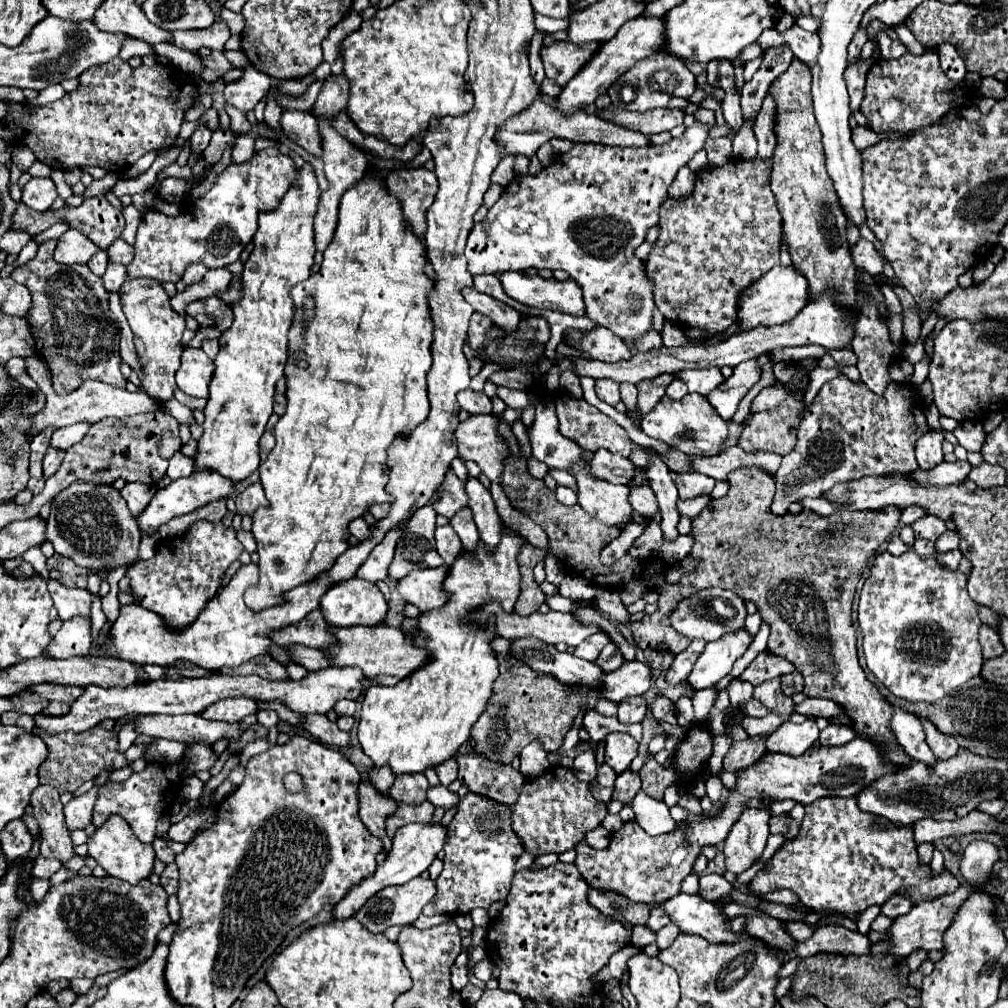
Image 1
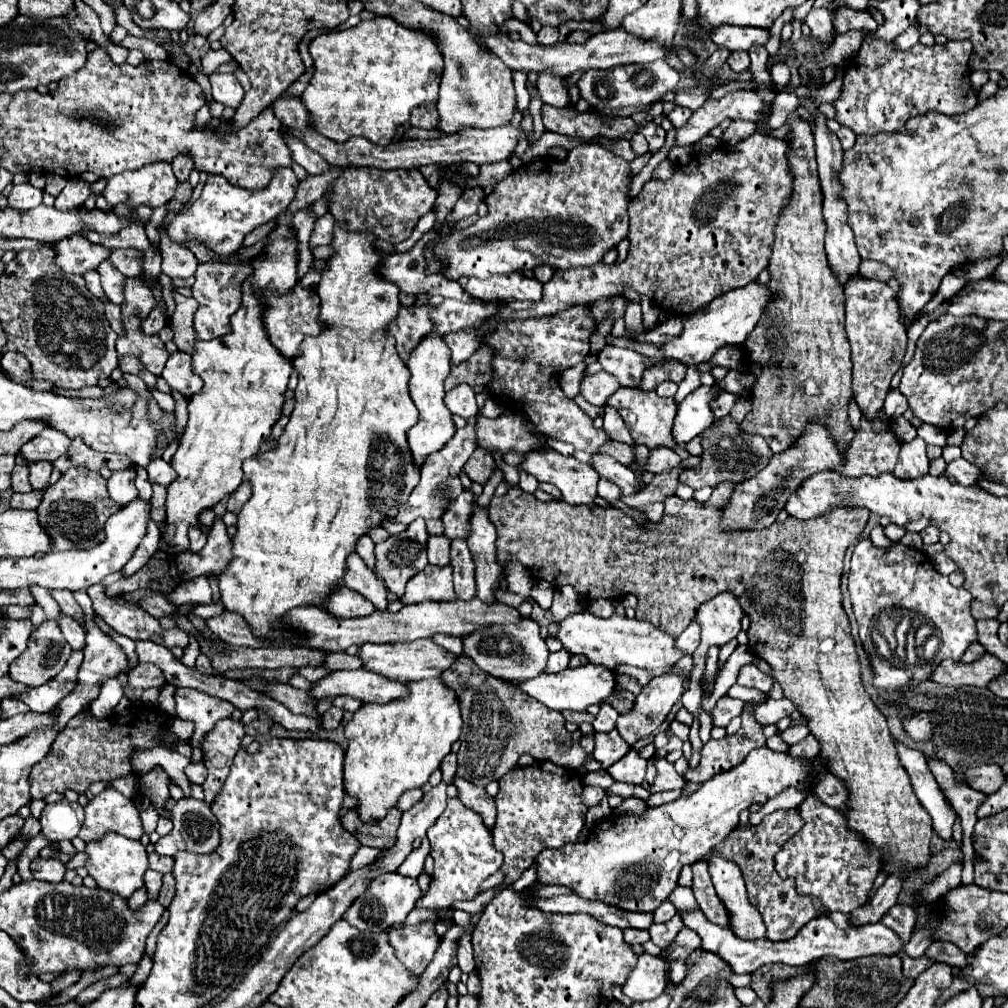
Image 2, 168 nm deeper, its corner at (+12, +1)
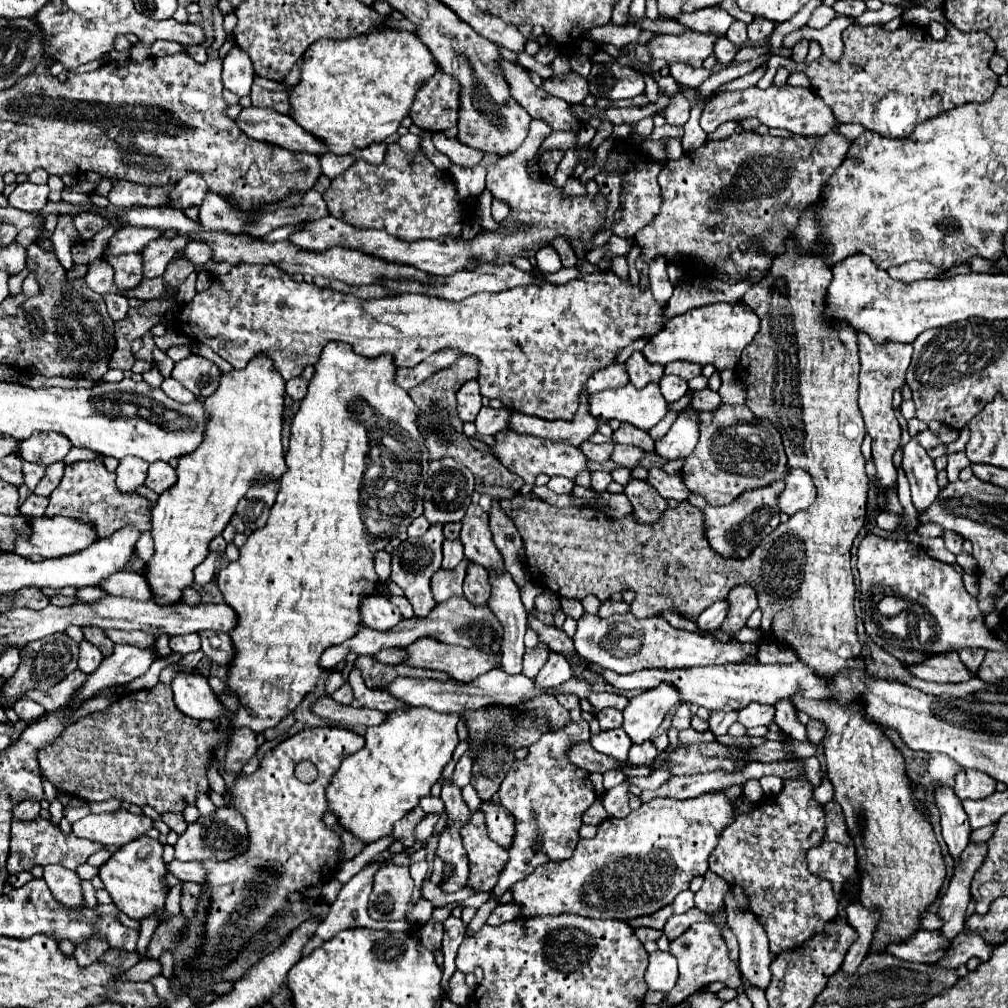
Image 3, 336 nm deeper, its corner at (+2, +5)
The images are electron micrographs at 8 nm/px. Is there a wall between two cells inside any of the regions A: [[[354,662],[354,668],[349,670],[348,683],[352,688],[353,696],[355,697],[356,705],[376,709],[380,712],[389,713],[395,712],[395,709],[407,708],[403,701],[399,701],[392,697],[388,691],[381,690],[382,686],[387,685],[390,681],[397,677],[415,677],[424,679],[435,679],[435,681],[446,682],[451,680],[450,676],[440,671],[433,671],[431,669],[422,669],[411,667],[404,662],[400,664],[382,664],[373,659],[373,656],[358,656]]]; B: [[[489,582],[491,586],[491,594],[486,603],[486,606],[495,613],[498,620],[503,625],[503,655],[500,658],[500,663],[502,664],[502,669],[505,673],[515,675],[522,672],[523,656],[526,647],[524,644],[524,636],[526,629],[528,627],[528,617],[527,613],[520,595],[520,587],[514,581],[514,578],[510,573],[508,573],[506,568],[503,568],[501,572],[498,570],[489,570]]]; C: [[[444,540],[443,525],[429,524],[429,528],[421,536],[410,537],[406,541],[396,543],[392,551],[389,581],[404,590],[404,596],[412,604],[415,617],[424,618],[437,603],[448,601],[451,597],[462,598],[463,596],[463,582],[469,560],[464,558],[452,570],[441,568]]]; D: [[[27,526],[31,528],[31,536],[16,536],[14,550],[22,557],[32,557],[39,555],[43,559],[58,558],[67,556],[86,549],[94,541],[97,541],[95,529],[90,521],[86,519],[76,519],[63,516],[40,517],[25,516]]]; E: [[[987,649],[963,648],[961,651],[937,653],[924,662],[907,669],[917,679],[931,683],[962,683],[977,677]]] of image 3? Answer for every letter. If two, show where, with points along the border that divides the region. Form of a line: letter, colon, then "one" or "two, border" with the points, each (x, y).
A: two, border (354, 668), (356, 667), (360, 671), (362, 680), (370, 688), (380, 688)
B: one
C: two, border (441, 568), (430, 578), (431, 595), (436, 603)
D: one
E: two, border (957, 652), (963, 664), (970, 671), (976, 672)

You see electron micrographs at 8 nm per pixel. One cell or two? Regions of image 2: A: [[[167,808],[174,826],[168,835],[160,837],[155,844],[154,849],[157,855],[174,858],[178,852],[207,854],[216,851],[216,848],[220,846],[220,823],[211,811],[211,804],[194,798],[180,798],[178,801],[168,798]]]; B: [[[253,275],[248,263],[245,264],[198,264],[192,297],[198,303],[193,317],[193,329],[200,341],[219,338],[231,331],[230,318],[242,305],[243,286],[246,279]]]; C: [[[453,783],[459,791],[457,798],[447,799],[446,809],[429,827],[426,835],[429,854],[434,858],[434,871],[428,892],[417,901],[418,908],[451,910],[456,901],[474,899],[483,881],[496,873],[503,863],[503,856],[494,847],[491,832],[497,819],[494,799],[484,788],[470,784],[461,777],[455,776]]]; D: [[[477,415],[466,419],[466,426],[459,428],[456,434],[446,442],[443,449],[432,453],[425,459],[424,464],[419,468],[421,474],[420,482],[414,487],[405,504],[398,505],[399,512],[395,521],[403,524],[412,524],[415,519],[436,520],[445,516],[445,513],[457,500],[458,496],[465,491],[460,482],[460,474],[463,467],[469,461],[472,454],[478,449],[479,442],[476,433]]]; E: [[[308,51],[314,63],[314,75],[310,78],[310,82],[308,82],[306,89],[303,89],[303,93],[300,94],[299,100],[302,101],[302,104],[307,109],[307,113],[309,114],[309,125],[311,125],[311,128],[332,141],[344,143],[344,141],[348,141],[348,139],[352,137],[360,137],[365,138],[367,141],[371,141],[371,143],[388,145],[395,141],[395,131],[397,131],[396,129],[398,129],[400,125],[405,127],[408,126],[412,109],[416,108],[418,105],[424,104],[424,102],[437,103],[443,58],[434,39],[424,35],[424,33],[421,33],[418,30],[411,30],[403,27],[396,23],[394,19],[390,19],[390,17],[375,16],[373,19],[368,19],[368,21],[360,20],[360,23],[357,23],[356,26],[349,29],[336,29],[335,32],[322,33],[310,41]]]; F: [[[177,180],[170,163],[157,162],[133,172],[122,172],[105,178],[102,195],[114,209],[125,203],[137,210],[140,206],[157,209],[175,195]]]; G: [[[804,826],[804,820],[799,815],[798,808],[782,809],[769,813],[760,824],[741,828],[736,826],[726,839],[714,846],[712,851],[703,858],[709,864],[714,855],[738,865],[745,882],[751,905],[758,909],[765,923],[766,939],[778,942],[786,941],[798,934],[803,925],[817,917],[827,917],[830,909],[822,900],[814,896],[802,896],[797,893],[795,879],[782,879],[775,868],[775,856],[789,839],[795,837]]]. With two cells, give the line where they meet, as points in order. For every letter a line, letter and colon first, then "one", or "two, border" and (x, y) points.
A: one
B: one
C: two, border (456, 798), (473, 810), (481, 818), (481, 822), (490, 830)
D: one
E: one
F: one
G: one

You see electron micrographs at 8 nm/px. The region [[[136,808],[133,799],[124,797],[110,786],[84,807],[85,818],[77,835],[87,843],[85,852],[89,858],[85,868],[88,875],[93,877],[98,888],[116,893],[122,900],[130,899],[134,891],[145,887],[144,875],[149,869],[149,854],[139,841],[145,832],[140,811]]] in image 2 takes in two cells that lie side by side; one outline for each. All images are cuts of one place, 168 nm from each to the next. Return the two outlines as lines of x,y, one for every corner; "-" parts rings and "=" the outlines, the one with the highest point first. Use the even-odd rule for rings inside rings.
110,786
84,807
85,818
77,836
87,844
101,842
109,833
139,840
145,832
136,808
133,799
=
109,833
102,837
101,842
86,844
85,852
89,855
85,864
86,871
90,877
93,877
98,888
116,893
122,900
128,900
134,891
145,887
144,875
149,869
149,854
146,853
146,847
139,840

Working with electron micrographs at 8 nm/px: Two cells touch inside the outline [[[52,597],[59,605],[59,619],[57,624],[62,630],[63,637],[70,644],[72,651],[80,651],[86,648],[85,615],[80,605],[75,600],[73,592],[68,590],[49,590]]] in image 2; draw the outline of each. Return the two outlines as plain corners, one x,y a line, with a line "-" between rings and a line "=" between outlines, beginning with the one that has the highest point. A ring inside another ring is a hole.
49,590
49,592
52,597
54,597
55,601
57,601
61,613
78,621
80,626
82,626
82,630
86,632
85,615
80,605
78,605
78,602
75,600
73,592
68,590
=
59,612
57,624
60,630
62,630
63,637
66,642
70,644
70,648
73,652
86,648
85,632
82,630
82,626
80,626
78,621

